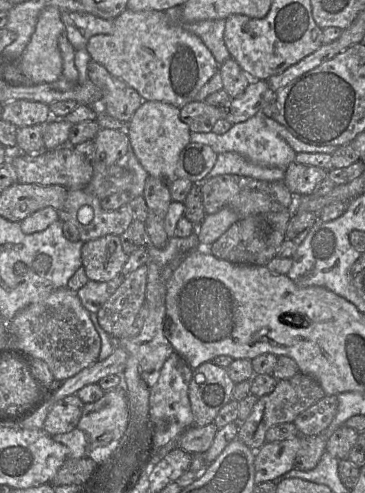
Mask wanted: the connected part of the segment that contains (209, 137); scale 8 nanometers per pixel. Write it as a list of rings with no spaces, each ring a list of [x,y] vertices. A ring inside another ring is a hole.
[[[257,113],[245,122],[233,124],[224,134],[214,132],[198,133],[191,132],[192,142],[210,146],[217,154],[224,152],[236,152],[248,161],[263,166],[285,169],[295,161],[296,152],[277,133],[271,130],[263,119],[263,113]]]

